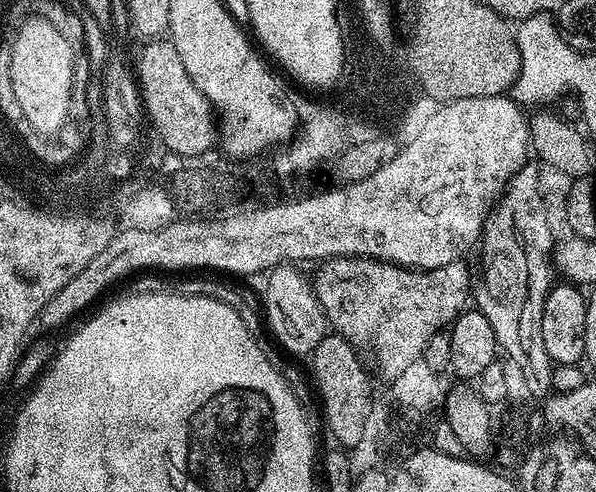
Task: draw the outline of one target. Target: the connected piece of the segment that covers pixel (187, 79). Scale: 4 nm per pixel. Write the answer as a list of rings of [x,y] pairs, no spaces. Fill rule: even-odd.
[[[150,40],[138,54],[136,79],[141,91],[145,117],[154,125],[165,149],[185,160],[198,158],[210,150],[210,137],[216,134],[216,111],[210,101],[192,84],[192,76],[180,64],[180,52],[176,52],[169,40]]]

